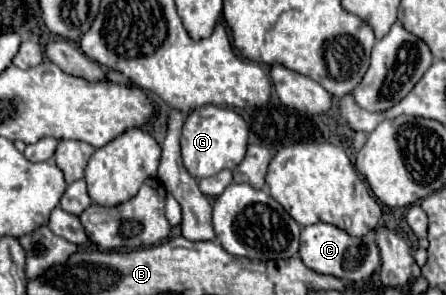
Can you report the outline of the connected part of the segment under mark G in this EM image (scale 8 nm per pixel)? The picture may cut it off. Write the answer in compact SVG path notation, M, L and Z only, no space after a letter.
M214 104L194 108L186 116L186 122L182 128L182 138L180 138L184 166L194 178L214 176L224 168L234 170L234 166L238 166L238 162L242 162L242 158L246 154L246 138L248 138L246 122L234 110L220 108Z

